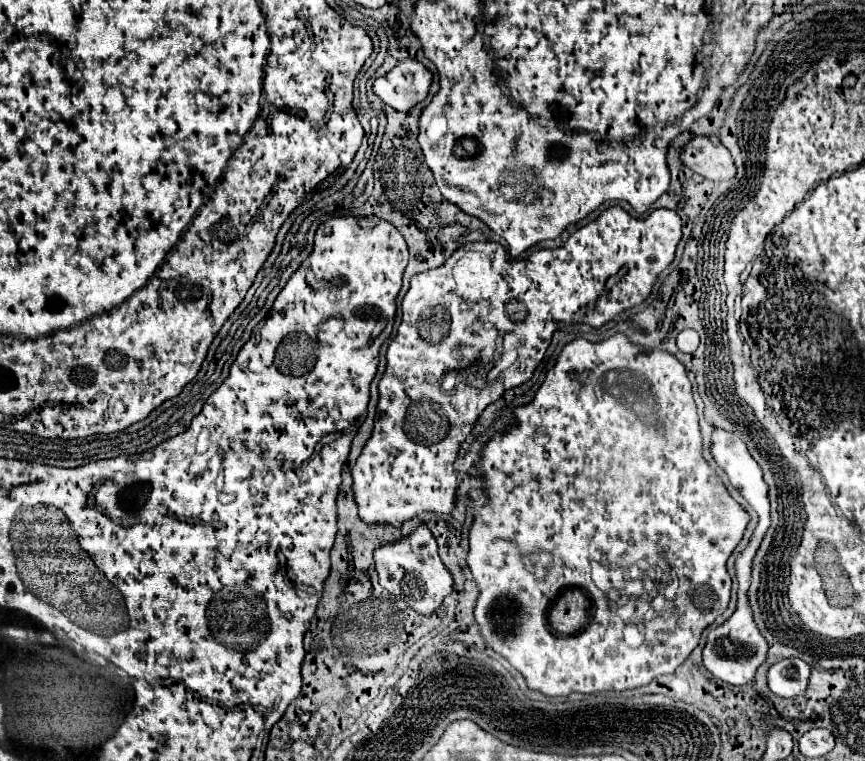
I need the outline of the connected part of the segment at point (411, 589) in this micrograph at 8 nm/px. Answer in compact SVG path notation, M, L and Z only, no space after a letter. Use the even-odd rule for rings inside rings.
M426 523L412 529L410 535L380 545L374 551L374 569L380 577L380 585L388 589L394 597L406 601L414 611L430 615L446 595L452 591L452 575L438 557L436 539Z

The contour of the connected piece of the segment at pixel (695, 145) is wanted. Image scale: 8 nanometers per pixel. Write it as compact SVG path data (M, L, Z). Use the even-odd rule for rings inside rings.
M714 135L694 137L682 151L682 163L714 183L736 177L736 167L730 151Z

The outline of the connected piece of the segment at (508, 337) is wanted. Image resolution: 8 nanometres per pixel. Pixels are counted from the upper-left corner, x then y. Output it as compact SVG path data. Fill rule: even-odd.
M610 207L596 221L578 229L564 247L536 251L526 261L510 261L510 257L502 255L504 249L496 243L468 243L440 269L424 271L418 277L414 275L402 301L402 323L386 353L388 365L380 379L378 419L370 441L352 469L360 517L366 523L390 523L398 527L402 521L422 511L450 511L456 497L456 475L452 463L480 413L506 389L532 377L560 323L588 323L600 327L620 311L642 303L650 295L656 275L672 263L680 237L682 221L670 209L654 209L646 219L636 219L620 207ZM466 251L484 251L486 255ZM622 267L624 277L618 277ZM512 349L518 351L518 359L502 371L500 383L488 385L486 389L472 387L474 379L486 377L488 371L500 363L500 355Z

